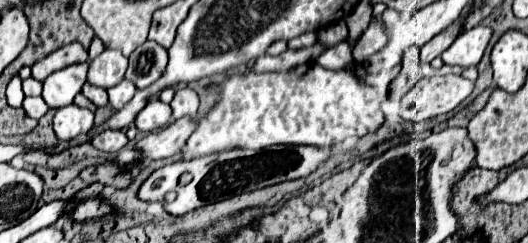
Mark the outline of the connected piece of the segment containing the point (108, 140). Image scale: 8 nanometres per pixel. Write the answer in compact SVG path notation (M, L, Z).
M104 130L92 140L92 146L102 152L118 152L126 144L128 144L128 138L122 130Z

